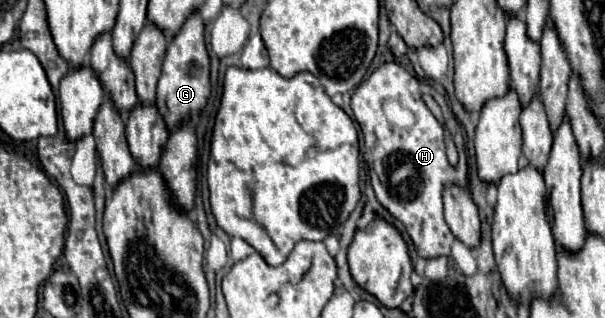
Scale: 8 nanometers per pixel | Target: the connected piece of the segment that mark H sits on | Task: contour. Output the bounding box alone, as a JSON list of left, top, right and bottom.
[351,62,467,258]

